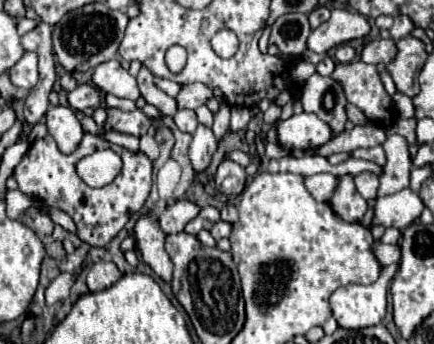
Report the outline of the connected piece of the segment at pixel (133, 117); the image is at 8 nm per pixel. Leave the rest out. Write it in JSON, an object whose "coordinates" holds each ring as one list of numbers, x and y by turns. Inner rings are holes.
{"coordinates":[[106,109,106,113,108,113,106,129,114,129,120,133,132,133,132,135,140,137,140,135,146,135,146,131,150,127,150,119,140,109,130,111,130,113,121,109],[110,119,118,127,110,127]]}

